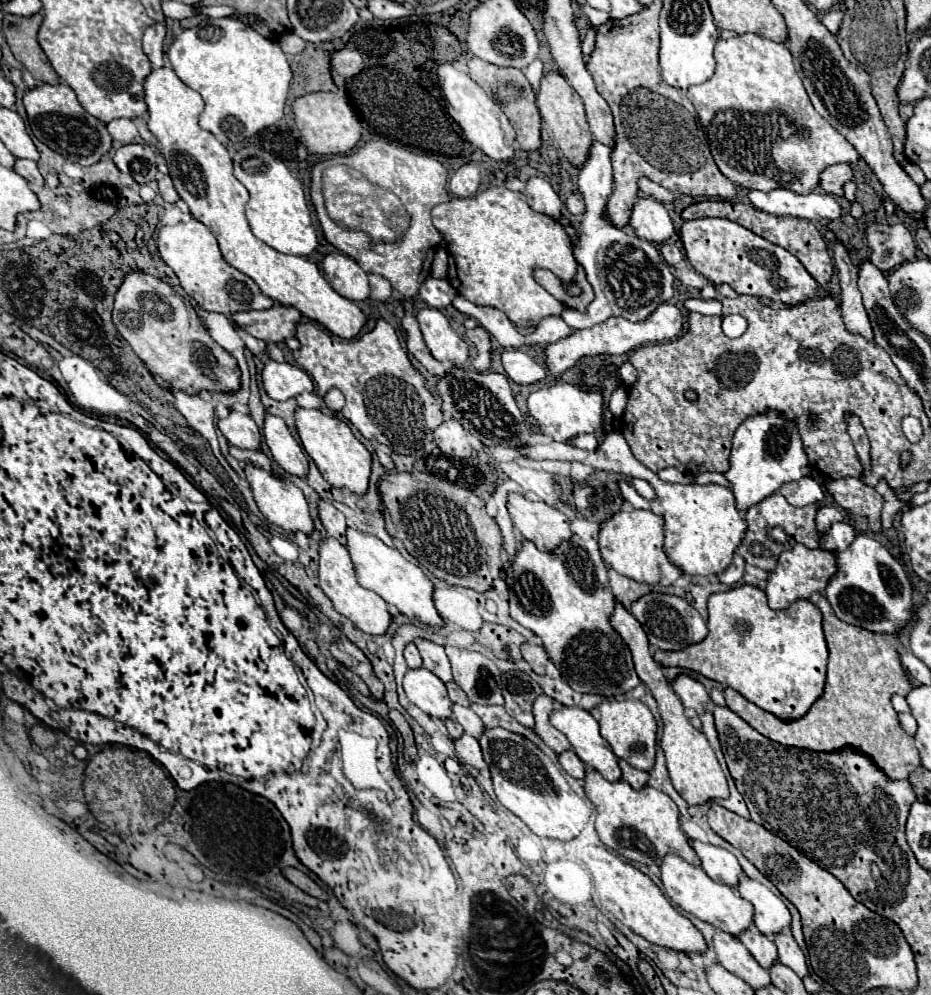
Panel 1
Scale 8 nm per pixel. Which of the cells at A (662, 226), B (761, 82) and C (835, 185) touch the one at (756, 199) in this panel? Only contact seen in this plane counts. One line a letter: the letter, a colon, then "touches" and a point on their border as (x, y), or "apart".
A: apart
B: touches (785, 189)
C: touches (827, 192)

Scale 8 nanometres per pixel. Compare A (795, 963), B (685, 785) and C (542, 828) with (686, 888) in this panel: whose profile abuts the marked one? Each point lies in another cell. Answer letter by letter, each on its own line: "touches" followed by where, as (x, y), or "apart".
A: apart
B: apart
C: apart

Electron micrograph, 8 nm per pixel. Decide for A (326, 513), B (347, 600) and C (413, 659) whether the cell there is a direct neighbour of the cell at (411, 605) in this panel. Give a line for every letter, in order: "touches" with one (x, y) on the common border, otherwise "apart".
A: touches (344, 537)
B: touches (359, 582)
C: apart

